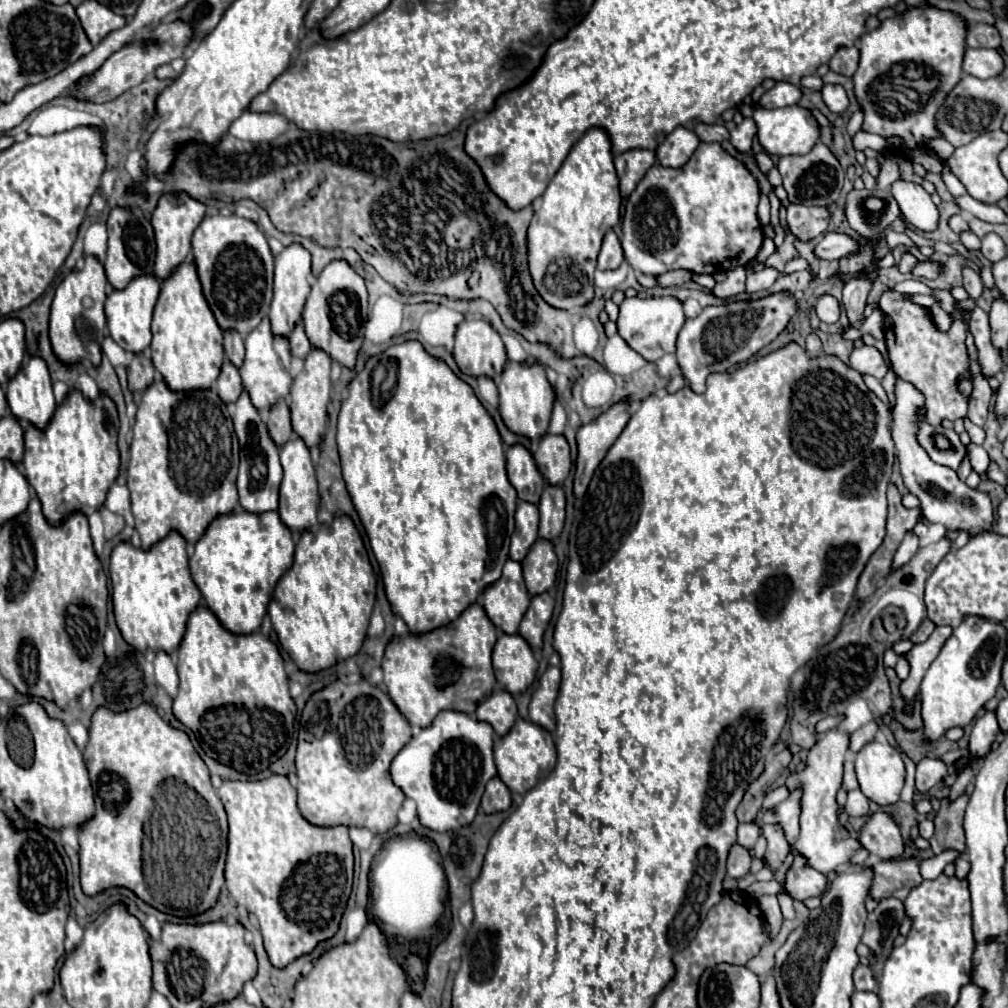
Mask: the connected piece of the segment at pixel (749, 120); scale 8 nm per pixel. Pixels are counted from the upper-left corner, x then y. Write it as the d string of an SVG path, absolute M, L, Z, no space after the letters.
M745 117L739 125L735 125L731 129L731 145L739 151L749 151L755 135L757 135L757 125L755 125L753 117Z

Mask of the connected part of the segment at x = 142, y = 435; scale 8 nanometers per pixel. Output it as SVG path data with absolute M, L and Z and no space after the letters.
M163 379L153 381L145 391L141 391L129 455L131 461L127 487L131 491L131 511L135 517L135 529L141 535L143 549L149 549L173 529L179 531L189 543L195 543L201 537L201 531L205 531L205 527L219 513L233 511L239 503L235 485L239 467L239 443L233 431L229 409L217 395L215 387L171 391Z

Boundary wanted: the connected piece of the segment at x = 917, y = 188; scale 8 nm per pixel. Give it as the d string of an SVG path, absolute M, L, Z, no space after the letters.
M897 179L891 185L891 193L897 199L897 205L903 217L907 219L907 223L911 223L919 231L937 229L937 221L939 221L937 207L931 201L931 195L921 185L905 179Z

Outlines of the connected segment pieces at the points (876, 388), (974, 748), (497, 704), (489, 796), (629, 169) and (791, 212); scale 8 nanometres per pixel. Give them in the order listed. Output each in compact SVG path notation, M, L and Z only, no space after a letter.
M863 375L863 379L867 387L871 389L879 399L881 399L884 403L888 404L889 399L886 391L883 389L881 382L877 380L875 377L870 375Z
M987 711L983 717L979 717L973 725L973 731L971 731L971 739L969 739L971 757L967 761L973 761L977 757L987 755L991 751L991 743L995 741L995 737L999 733L1001 733L1001 729L997 725L995 711Z
M495 687L493 693L483 703L479 703L475 717L487 721L497 735L505 735L505 731L509 731L517 719L517 705L513 695L503 687Z
M495 775L483 793L481 799L481 807L485 813L495 813L495 811L505 811L511 805L511 791L507 789L507 785Z
M629 149L621 155L615 155L615 167L621 181L621 195L627 197L637 183L643 179L645 171L657 161L653 157L655 151L649 149Z
M789 205L787 207L787 223L791 233L797 239L813 239L825 233L829 225L831 213L827 207L805 207L805 205Z

